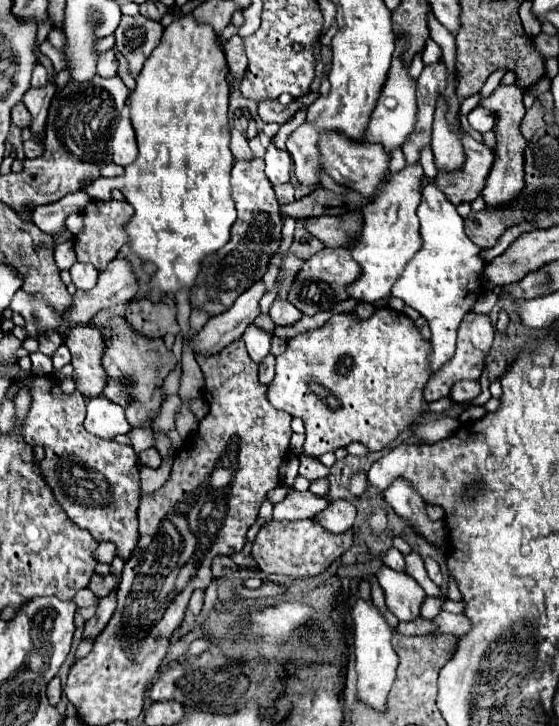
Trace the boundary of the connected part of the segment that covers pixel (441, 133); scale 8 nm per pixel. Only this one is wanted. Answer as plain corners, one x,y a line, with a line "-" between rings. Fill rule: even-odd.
438,102
438,110
434,114
434,132
432,132
432,152
436,158
436,168
440,170
456,170
462,166
464,148
458,142
458,136
448,128
446,120
446,104

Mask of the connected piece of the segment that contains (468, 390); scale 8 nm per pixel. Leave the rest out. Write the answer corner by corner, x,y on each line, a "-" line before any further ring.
462,380
454,384
454,390
450,392
450,398
454,402
472,402
480,394
478,380

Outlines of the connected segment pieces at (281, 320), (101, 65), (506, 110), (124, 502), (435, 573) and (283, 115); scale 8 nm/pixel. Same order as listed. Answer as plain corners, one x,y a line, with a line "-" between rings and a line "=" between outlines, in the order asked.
276,298
270,308
270,318
278,326
292,326
302,318
302,312
298,312
298,308
294,308
288,300
=
108,50
108,52
104,52
104,54
98,56
96,70
98,70
98,74
102,78
110,78
110,76
114,76
118,72
118,60
116,60
116,56
114,56
112,50
=
500,84
488,98
480,100
480,106
486,110
492,110
496,114
496,126
494,126
494,134
496,134
496,146
494,146
494,164
492,170
486,178
486,186
482,188
482,198
486,200
488,208
502,208
508,202
516,200
520,190
522,190
522,150
526,146
526,140
520,132
520,124
524,118
524,104
522,104
522,96
524,96
524,88
518,84
506,86
=
54,376
32,378
32,406
22,436
24,442
32,446
44,446
46,456
40,462
44,480
78,526
86,528
100,542
114,542
118,546
118,556
128,560
138,542
136,508
140,502
140,462
136,452
132,446
88,434
82,424
86,414
84,396
78,394
78,390
64,396
=
426,558
424,564
426,564
426,572
428,572
428,576
434,580
434,584
440,586
440,584
442,584
442,572
440,572
438,562
436,562
434,558
=
312,92
312,94
306,94
306,96
302,96
302,98
298,98
298,100
294,100
290,106
282,106
278,100
260,100
258,102
258,118
264,122
264,124
268,124
268,122
276,122
276,124
284,124
284,122
288,122
292,116
294,116
294,112
298,110
298,108
302,108
302,106
310,106
314,100
318,98
318,92

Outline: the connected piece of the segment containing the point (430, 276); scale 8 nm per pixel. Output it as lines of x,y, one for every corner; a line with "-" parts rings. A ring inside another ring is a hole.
434,184
422,188
418,218
422,248
404,266
404,272
392,286
392,296
404,300
428,320
432,332
428,366
432,372
438,372
454,356
456,330
462,316
474,308
478,296
482,294
480,280
483,278
486,264
480,256
482,248
476,246
464,230
464,218

